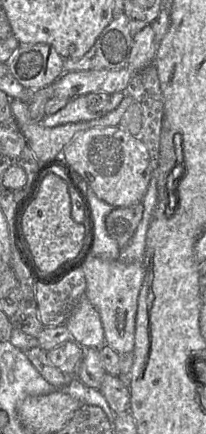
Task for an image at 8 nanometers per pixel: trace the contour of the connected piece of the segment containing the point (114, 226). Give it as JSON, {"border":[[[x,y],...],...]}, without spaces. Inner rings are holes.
{"border":[[[142,203],[114,208],[105,219],[106,231],[118,245],[124,248],[133,236],[143,214]]]}

